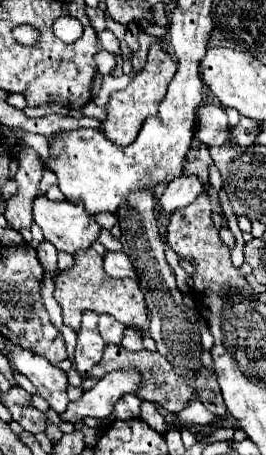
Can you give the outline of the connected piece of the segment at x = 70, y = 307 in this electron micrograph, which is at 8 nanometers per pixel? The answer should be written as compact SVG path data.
M77 250L75 252L75 264L71 270L63 270L55 278L55 300L59 302L63 310L63 322L65 326L79 330L81 314L85 310L93 310L97 314L111 314L115 320L119 320L125 326L139 326L145 328L149 322L147 306L143 292L139 284L133 278L109 278L103 270L103 258L93 250Z

